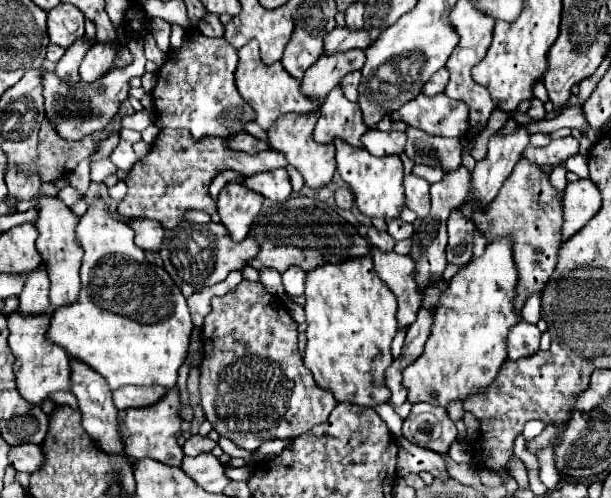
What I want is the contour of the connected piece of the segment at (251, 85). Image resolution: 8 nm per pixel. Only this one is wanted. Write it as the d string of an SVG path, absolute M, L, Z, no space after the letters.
M249 41L241 51L239 51L239 65L235 71L235 83L239 93L243 95L245 103L255 111L255 121L267 131L271 123L285 113L311 113L319 109L319 103L309 99L307 95L301 93L301 81L291 77L281 63L265 65L259 59L259 47L255 41Z

